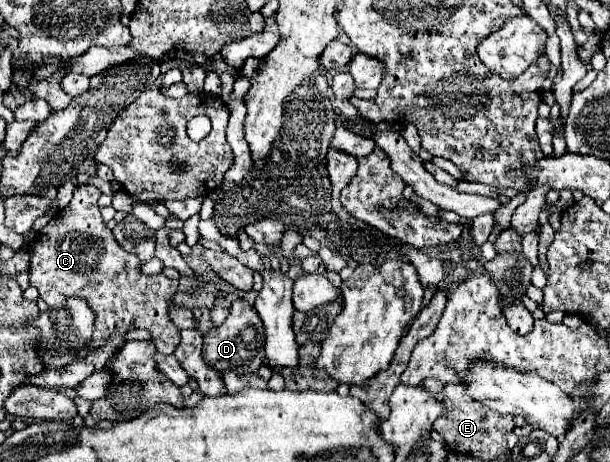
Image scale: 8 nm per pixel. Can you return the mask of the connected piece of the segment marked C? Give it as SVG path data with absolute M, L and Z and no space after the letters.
M93 184L77 186L73 200L47 222L47 226L41 230L41 238L31 246L29 284L37 288L39 298L45 300L51 308L65 308L67 298L83 298L83 300L87 300L89 308L95 312L95 330L93 330L91 342L89 342L89 346L75 350L77 358L85 358L93 350L101 348L109 340L111 334L125 332L131 328L149 330L151 338L157 346L157 352L159 354L173 354L177 344L181 342L181 336L179 336L177 326L167 316L167 308L169 308L169 300L177 292L179 282L169 280L163 274L155 274L155 276L143 276L141 274L141 270L139 270L141 264L137 262L137 258L133 258L133 254L125 252L117 244L117 240L113 238L105 220L101 218L101 212L97 206L99 196L101 196L101 190L95 188Z

